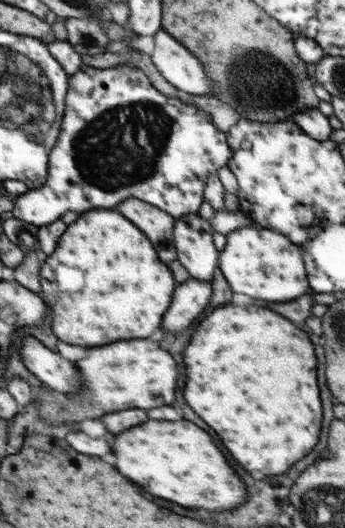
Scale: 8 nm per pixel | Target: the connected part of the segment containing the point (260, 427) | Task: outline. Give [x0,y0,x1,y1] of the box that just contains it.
[183,305,321,475]

